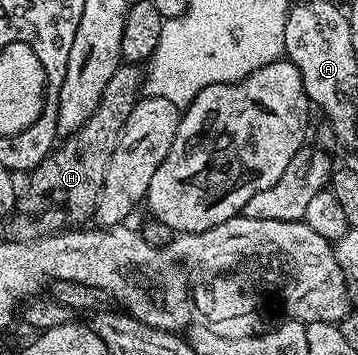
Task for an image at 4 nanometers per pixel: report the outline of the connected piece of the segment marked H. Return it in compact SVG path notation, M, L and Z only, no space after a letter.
M125 62L119 64L108 86L104 86L104 94L100 94L100 102L96 110L92 110L92 118L88 118L84 126L65 137L29 173L28 190L16 200L19 209L41 214L51 206L58 206L54 204L63 204L74 220L86 220L89 216L91 219L95 215L98 199L104 190L104 178L108 175L108 162L112 162L112 154L116 154L116 146L128 122L128 114L132 114L138 104L143 79L144 72L139 65Z

